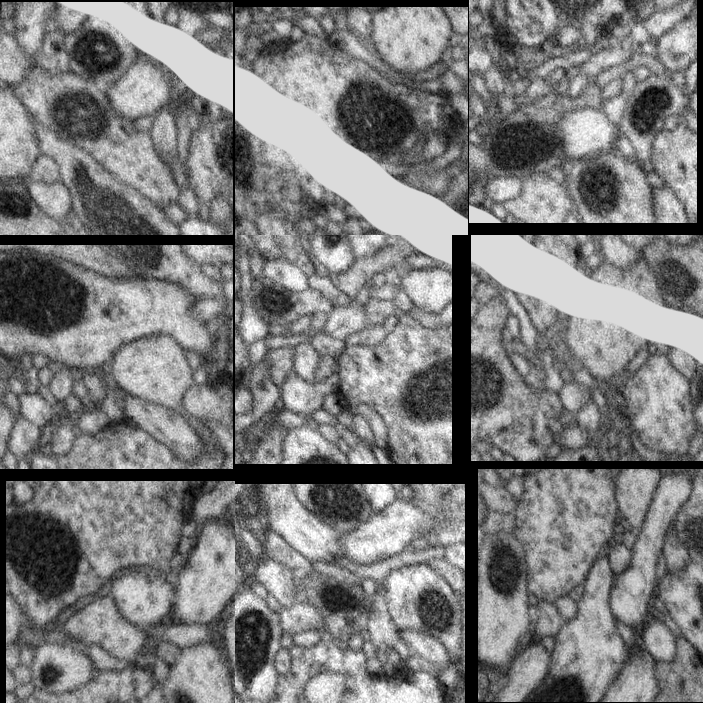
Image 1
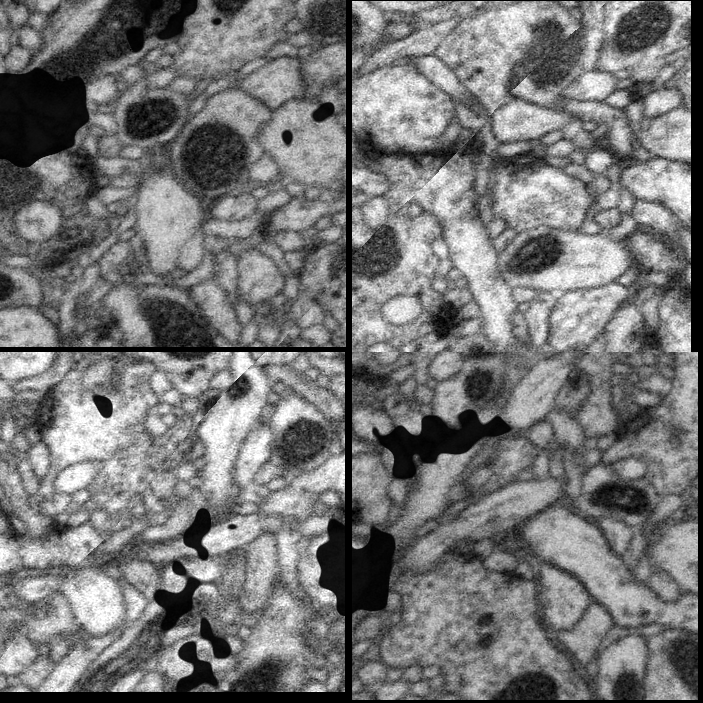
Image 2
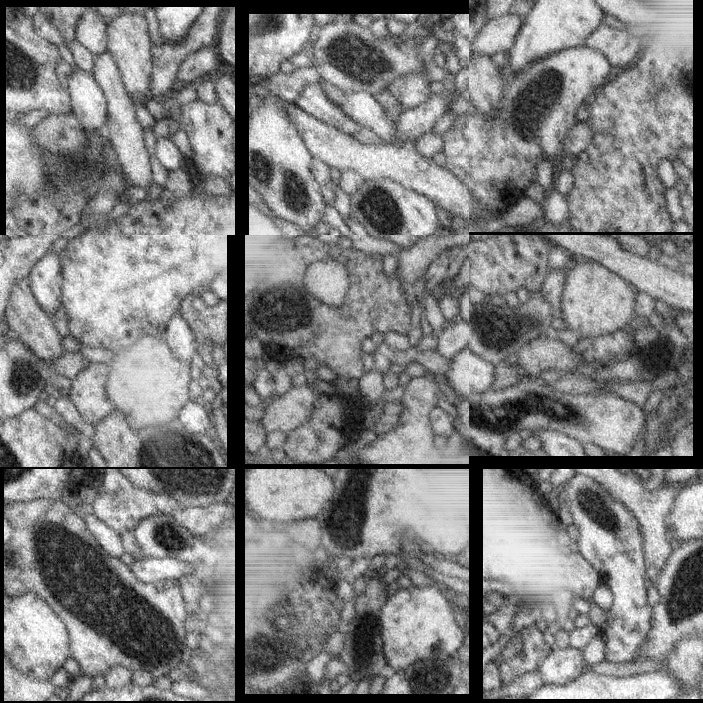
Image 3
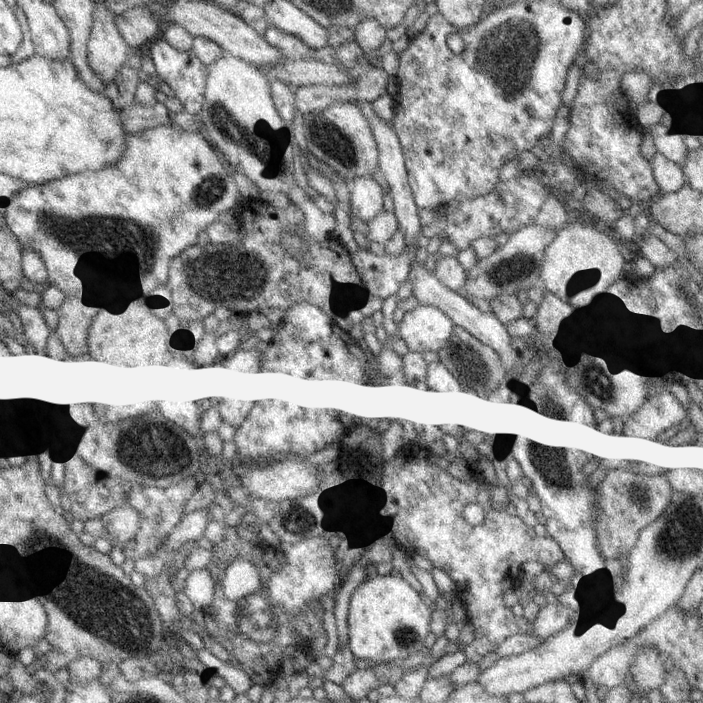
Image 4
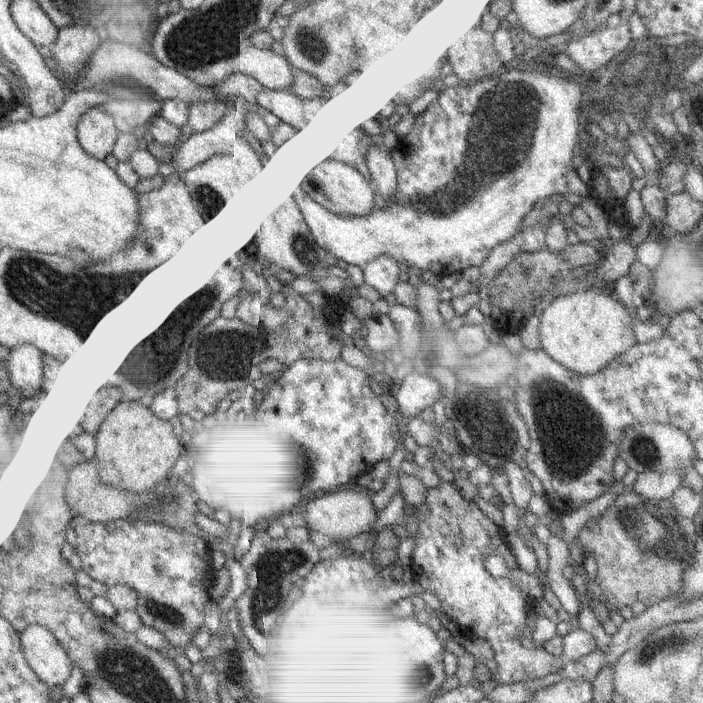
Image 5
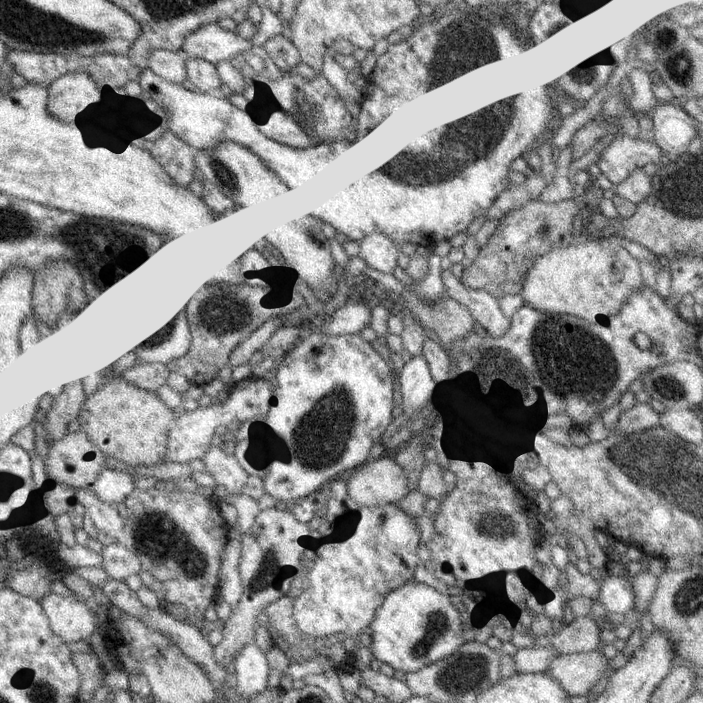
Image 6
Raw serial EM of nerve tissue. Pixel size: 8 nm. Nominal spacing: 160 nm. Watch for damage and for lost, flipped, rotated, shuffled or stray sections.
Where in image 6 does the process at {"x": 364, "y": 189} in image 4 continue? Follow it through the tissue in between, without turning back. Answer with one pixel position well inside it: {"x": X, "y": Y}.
{"x": 379, "y": 252}

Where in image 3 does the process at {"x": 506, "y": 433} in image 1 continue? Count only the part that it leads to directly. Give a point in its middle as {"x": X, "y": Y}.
{"x": 285, "y": 319}

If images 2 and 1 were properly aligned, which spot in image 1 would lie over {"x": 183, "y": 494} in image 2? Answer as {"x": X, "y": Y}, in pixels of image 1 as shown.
{"x": 217, "y": 198}

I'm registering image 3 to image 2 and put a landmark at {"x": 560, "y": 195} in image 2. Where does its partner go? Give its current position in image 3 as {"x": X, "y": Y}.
{"x": 199, "y": 132}

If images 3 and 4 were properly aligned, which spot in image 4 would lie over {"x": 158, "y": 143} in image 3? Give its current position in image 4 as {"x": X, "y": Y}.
{"x": 122, "y": 89}

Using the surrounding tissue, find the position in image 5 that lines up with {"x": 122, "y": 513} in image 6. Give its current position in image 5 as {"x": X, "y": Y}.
{"x": 118, "y": 555}

